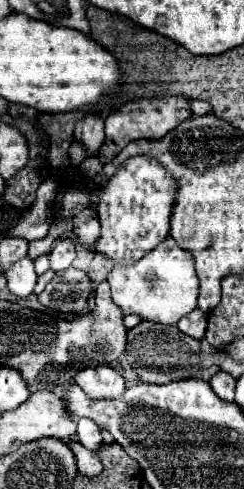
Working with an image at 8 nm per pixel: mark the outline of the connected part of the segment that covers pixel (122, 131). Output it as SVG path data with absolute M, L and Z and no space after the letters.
M180 95L178 97L154 97L154 99L130 101L106 119L106 141L98 153L98 159L102 163L112 161L112 157L116 157L124 149L124 145L134 139L154 139L154 141L162 139L166 133L170 133L170 129L178 127L180 123L184 123L192 115L194 113L190 109L190 99L180 97Z

